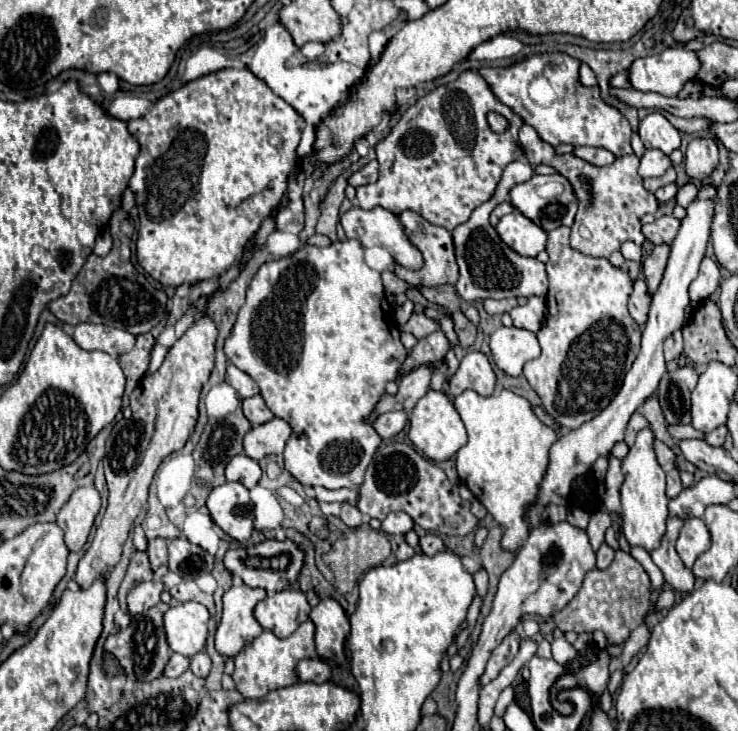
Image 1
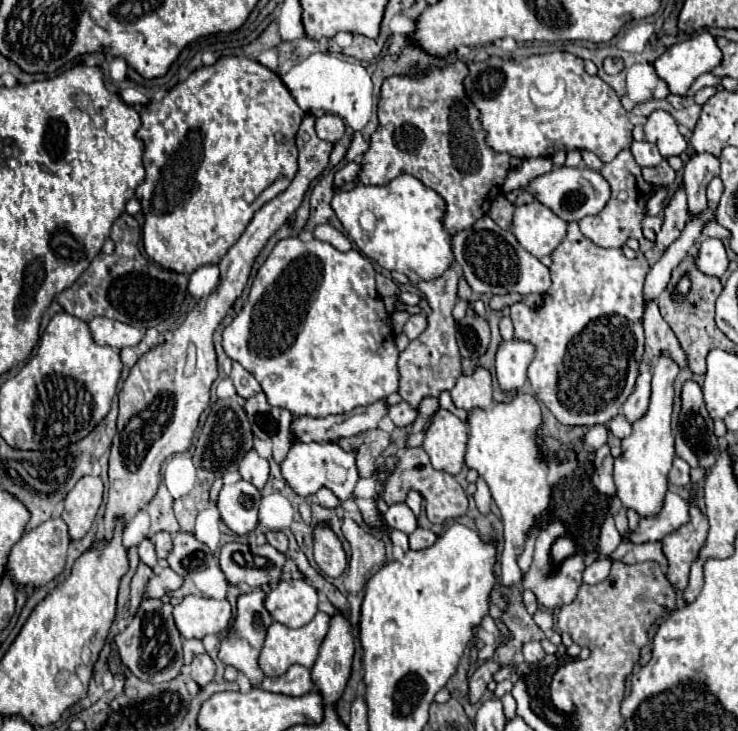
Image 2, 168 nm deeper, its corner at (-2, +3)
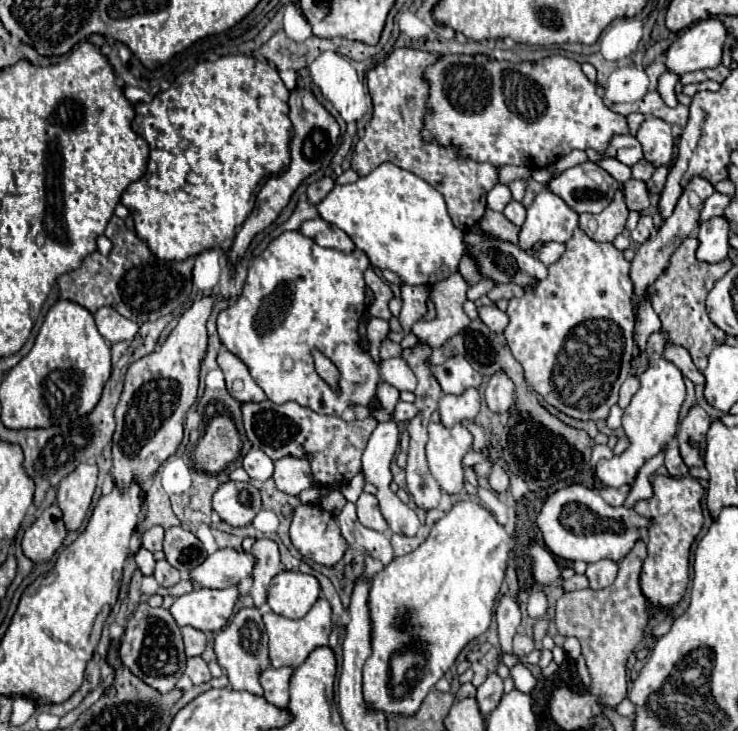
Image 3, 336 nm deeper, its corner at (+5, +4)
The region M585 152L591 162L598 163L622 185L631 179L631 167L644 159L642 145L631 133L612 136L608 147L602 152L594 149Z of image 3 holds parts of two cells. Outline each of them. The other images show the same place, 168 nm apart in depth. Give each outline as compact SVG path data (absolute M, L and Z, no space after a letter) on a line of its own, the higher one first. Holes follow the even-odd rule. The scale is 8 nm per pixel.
M631 133L612 136L608 147L602 152L594 149L585 150L585 152L588 159L595 163L603 160L603 157L610 157L619 160L625 166L632 167L639 160L644 159L642 145L638 142L635 135L631 135Z
M603 157L603 160L598 161L599 167L604 168L606 172L609 172L611 176L621 182L628 182L631 179L631 167L625 166L619 160L610 157Z

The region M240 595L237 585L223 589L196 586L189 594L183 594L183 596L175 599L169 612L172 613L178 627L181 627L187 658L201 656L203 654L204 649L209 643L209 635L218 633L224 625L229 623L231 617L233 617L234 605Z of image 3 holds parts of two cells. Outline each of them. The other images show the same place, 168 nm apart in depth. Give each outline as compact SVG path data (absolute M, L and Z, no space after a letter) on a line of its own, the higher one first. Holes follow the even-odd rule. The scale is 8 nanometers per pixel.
M238 586L223 589L195 587L189 594L175 599L169 609L178 627L190 626L214 635L233 617Z
M190 626L181 627L187 658L201 656L209 643L209 634Z

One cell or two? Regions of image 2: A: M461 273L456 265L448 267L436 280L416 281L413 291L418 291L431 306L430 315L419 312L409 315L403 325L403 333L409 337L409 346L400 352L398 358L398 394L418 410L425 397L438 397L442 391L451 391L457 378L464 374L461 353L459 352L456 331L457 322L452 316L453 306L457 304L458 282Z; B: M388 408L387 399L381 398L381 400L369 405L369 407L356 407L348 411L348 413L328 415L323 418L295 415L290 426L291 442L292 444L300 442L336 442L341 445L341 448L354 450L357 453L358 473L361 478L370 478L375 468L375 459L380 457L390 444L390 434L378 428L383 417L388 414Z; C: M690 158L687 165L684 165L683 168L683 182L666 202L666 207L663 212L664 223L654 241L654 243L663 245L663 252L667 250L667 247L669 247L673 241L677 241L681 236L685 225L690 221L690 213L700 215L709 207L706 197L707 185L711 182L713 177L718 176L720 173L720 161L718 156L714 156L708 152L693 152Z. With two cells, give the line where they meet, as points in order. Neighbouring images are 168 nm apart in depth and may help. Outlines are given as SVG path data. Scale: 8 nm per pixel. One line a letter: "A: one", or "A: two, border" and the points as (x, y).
A: two, border (428, 316), (425, 328), (410, 340)
B: two, border (377, 428), (370, 428), (352, 436), (341, 437), (336, 442)
C: two, border (681, 184), (685, 193), (687, 208), (691, 212)

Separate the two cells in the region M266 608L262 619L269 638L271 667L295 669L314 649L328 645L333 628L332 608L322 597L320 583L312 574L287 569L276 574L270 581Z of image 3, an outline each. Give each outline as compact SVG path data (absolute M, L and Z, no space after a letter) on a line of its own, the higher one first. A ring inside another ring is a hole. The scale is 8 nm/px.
M284 569L270 581L266 608L296 620L306 616L321 596L321 586L315 576Z
M322 596L302 618L291 620L291 618L280 616L266 609L262 619L269 638L269 658L273 668L290 667L295 669L300 666L314 649L328 645L328 636L333 628L331 604Z

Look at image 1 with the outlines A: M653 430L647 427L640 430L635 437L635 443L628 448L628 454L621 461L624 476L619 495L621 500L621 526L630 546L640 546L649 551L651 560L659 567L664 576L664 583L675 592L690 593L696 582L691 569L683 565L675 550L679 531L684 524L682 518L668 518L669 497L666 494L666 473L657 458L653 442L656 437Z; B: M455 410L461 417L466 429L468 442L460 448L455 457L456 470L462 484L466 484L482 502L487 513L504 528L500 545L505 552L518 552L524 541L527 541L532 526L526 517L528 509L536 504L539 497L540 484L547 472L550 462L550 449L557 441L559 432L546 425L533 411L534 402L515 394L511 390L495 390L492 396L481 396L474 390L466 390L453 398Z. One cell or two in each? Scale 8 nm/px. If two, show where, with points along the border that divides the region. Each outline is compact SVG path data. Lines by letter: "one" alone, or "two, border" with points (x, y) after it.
A: two, border (668, 518), (658, 545), (649, 551)
B: one

